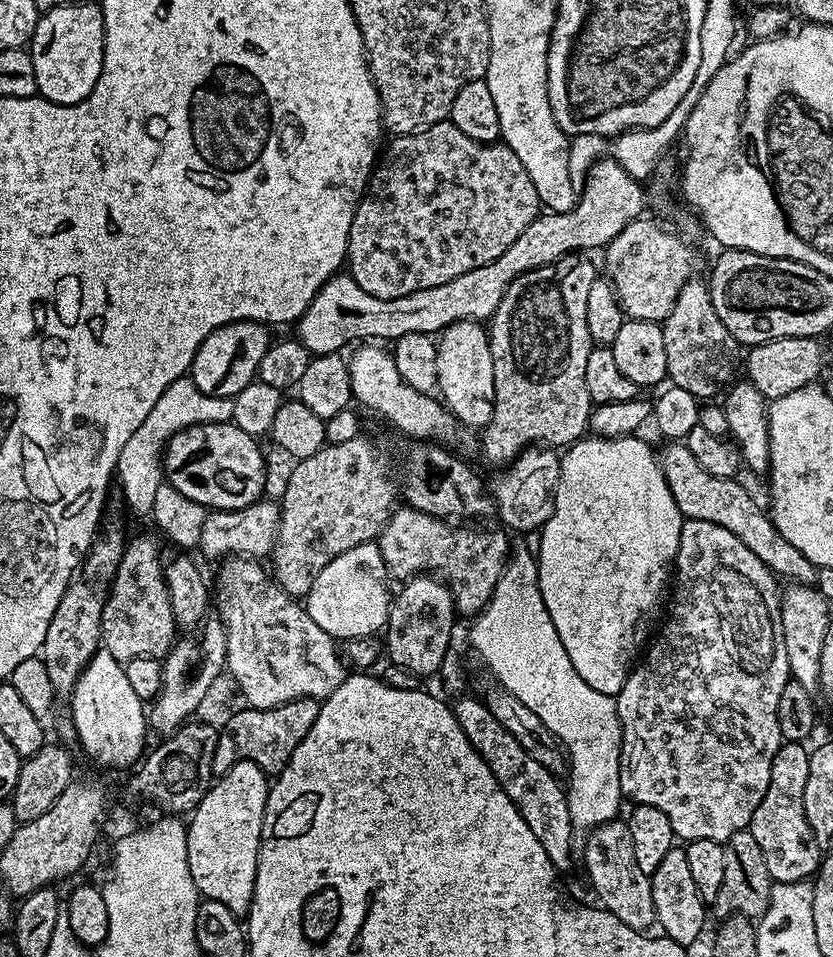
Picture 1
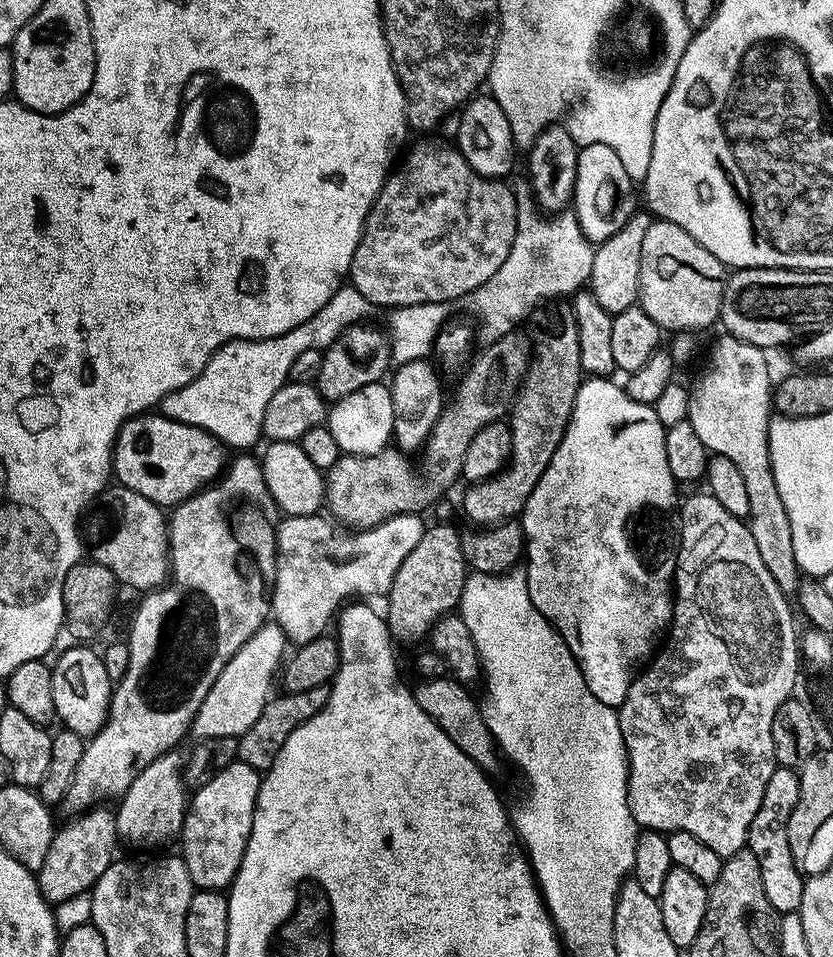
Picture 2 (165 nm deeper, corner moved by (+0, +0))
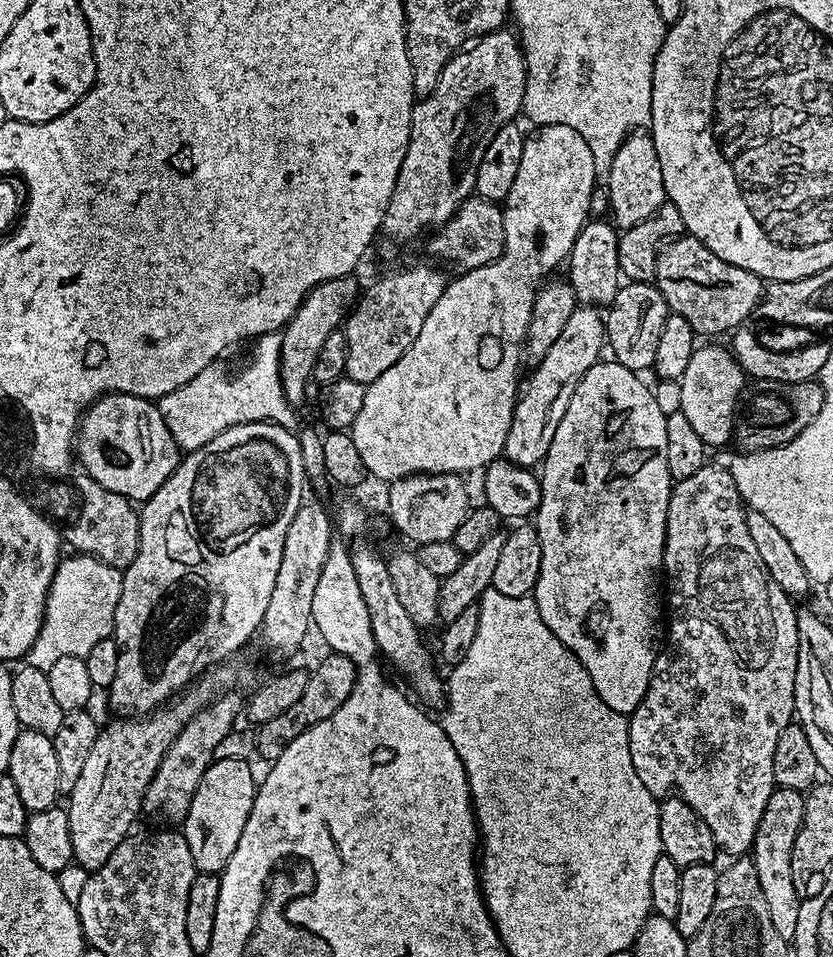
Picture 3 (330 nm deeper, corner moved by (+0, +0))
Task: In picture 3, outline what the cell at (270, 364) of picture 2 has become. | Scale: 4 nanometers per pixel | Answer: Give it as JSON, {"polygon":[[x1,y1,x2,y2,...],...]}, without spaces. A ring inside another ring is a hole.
{"polygon":[[268,332,259,337,253,344,256,345,252,348,252,357,237,372,227,372,226,369,220,368,219,363,211,364,206,366,206,370,202,370,202,374,198,374,193,380,186,382,186,386,178,386,178,390,160,397,158,407,162,418,174,438,174,442,185,453,190,453,202,446,206,446,206,442,218,438,218,434,222,434,222,430,226,430,230,426,242,426,250,422,266,422,270,420,283,428,295,429,297,427,297,409,289,404,286,394,282,390,280,332]]}

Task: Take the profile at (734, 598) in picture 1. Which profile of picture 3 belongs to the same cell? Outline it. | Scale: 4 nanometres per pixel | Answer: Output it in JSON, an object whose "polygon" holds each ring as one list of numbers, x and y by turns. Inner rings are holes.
{"polygon":[[705,463,704,468,695,474,690,474,690,478,682,478,673,483,666,514,663,566,663,571,666,573,666,604,667,607,668,604,672,607,672,617,669,620,667,617,666,620,668,641,665,644,663,641,659,649,652,667,652,677,642,702,628,716,630,758,634,762,634,770,638,770,638,778,642,778,642,786,646,786,646,790,650,790,657,798,667,797,671,792,682,797,696,811,698,818,702,818,702,822,710,826,710,834,714,838,717,849,721,853,729,852,727,855,732,858,743,856,751,849,754,834,758,830,758,822,762,818,762,810,766,810,766,802,770,802,770,794,776,787,774,746,778,743,778,734,782,734,784,727,793,723,794,720,796,710,794,678,798,662,797,609,792,608,793,601,778,586,778,582,770,578,766,566,762,566,762,557,758,555,758,549,750,538,750,530,746,530,745,511,746,505,740,499,738,486,734,486,734,478,726,469,721,468,719,463]]}

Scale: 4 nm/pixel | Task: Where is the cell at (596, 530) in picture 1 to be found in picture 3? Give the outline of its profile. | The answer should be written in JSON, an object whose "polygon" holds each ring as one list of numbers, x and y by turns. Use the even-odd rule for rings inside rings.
{"polygon":[[598,362,589,370,587,374,580,379,578,386,574,390,574,398,570,398,570,406,566,406,566,415,562,417,562,422,558,422,558,430,554,430,554,442,550,442,550,450,546,454,544,463,538,472,538,479,540,482,540,505,534,517,534,527,538,534,538,542,542,546,542,562,540,563,540,573,538,574,538,582,534,589,534,599,538,606,538,614,542,614,542,622,546,622,546,626,550,626,550,630,554,633,560,641,566,645,570,651,576,655,578,662,582,662,582,666,586,670,586,674,590,674,590,682,594,682,594,690,598,694,598,698,602,698,602,702,606,702,606,706,610,706,610,710,615,712,623,712,631,714,635,708,640,705,642,698,648,689,648,683,652,677,652,667,658,655,658,640,656,644,656,635,661,635,662,616,660,620,660,604,662,608,662,569,664,566,664,539,666,538,666,514,668,513,668,506,670,504,670,494,672,493,672,485,674,483,670,470,666,466,666,415,658,408,658,402,653,396,653,389,644,385,639,375,630,371,626,366,615,362]]}

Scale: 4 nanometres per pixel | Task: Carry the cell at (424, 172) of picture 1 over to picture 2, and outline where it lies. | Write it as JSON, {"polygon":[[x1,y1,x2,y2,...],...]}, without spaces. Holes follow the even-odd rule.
{"polygon":[[416,144,412,149,407,149,403,157,404,164,397,163,393,171,388,173,387,180,380,187,380,193,376,196,376,201,372,203,372,209,368,211,368,217,362,230,362,238,358,242,358,250,354,250,352,265,348,271,351,287,362,294,362,298,368,300,369,305,376,304,383,310,401,308,402,306,414,306,415,304,448,304,456,300,459,296,468,296,472,291,483,289,490,278,494,278,498,268,505,262,506,256,510,254,511,243,514,242,516,208,515,194,513,189,503,179,491,180,485,176,480,176,466,162,466,158,460,153,459,148,448,144]]}

